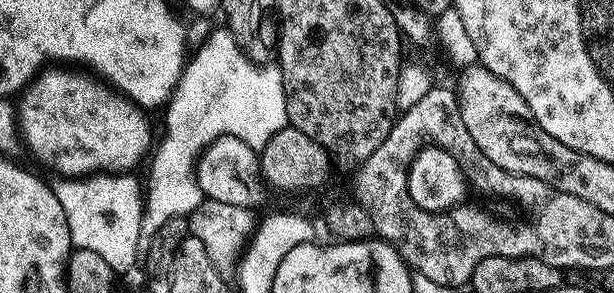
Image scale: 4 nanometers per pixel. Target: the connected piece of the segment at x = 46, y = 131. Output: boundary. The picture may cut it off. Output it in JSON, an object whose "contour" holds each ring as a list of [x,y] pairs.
{"contour":[[[50,68],[35,77],[16,102],[25,149],[31,150],[48,169],[58,170],[54,172],[68,178],[133,171],[133,166],[142,157],[145,159],[151,149],[150,126],[142,115],[145,113],[133,102],[102,86],[76,74],[52,72]]]}

